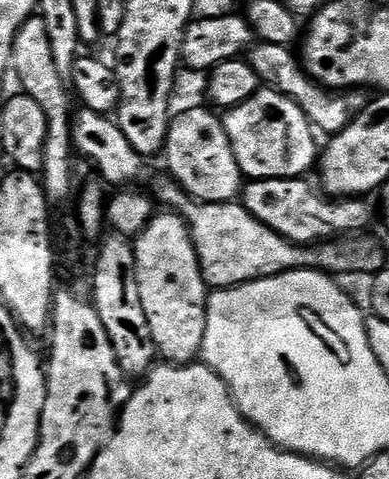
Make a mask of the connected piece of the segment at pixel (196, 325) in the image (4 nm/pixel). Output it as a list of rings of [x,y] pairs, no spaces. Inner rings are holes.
[[[154,212],[151,223],[147,223],[145,230],[137,234],[133,241],[133,250],[135,279],[139,283],[139,300],[143,302],[143,312],[147,314],[147,327],[151,327],[151,339],[155,343],[160,360],[170,365],[188,365],[196,362],[203,347],[203,335],[207,331],[207,303],[211,289],[205,283],[189,224],[180,213]]]

